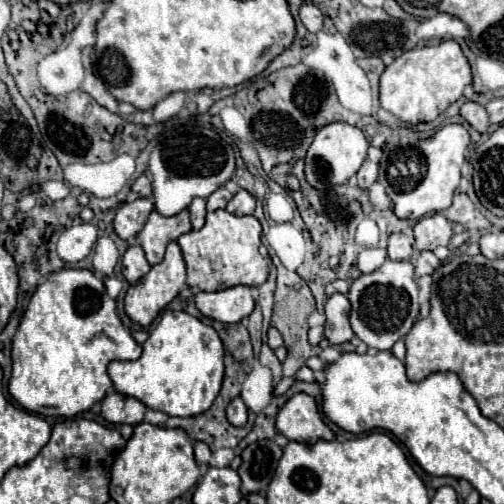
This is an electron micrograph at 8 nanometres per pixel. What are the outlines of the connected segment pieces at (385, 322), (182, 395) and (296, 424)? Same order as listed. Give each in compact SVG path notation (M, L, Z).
M390 261L368 275L358 277L350 285L350 323L356 333L372 349L390 349L398 339L402 339L418 319L418 285L414 279L414 265L410 261Z
M166 309L162 313L158 325L154 327L150 337L142 345L140 359L136 359L136 361L112 361L108 365L108 375L112 379L114 389L120 395L134 397L134 399L142 401L148 409L162 411L170 417L196 417L196 415L210 409L210 405L214 403L214 399L222 387L222 377L224 377L224 359L222 357L224 357L224 347L222 347L218 333L212 327L204 325L196 317L188 315L186 311Z
M298 393L286 401L276 417L276 431L282 433L288 441L308 445L314 445L318 439L334 439L334 433L324 423L316 401L312 397L306 397L306 393Z

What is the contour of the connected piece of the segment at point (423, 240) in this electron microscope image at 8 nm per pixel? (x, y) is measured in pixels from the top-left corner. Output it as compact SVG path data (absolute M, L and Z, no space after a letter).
M426 215L414 225L414 239L416 249L420 251L434 251L440 245L448 245L452 237L452 223L442 215Z

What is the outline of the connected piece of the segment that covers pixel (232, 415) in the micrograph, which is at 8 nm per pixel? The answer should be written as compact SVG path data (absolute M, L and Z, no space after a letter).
M234 397L234 399L230 401L230 405L226 407L226 419L228 419L232 425L236 425L236 427L242 427L242 425L246 423L246 419L248 419L248 409L246 409L246 405L244 405L244 401L242 401L240 397Z

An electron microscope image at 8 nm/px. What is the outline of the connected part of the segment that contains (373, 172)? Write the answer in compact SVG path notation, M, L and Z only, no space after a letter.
M364 161L360 171L358 171L358 187L360 189L370 189L370 185L378 179L378 165L372 161Z

